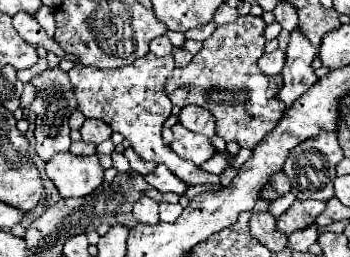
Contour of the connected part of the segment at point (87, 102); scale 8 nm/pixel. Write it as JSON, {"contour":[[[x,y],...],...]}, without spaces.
{"contour":[[[151,52],[143,56],[141,60],[117,68],[117,70],[99,70],[93,66],[81,66],[75,64],[69,70],[69,80],[77,98],[77,110],[85,114],[85,118],[97,118],[107,122],[115,132],[123,134],[125,140],[131,142],[131,148],[145,160],[153,160],[157,164],[165,164],[173,174],[183,178],[187,186],[195,184],[219,184],[221,176],[209,174],[201,170],[199,166],[181,160],[163,140],[161,140],[161,130],[163,122],[171,114],[171,100],[165,92],[165,80],[173,72],[175,60],[173,56],[163,56],[157,58]]]}

